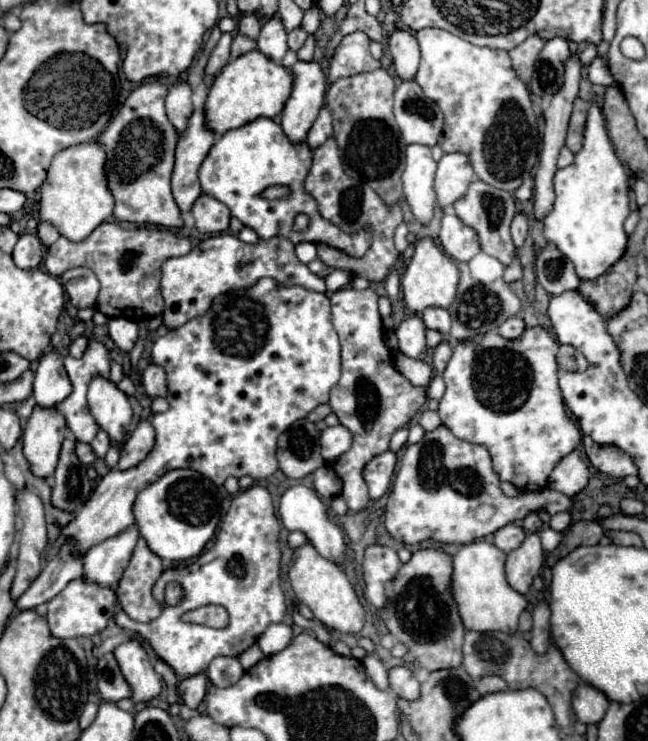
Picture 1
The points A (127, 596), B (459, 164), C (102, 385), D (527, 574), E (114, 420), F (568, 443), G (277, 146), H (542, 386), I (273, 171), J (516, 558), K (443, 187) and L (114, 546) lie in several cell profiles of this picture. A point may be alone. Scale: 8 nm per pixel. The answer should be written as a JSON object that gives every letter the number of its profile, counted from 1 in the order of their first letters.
{"A":1,"B":2,"C":3,"D":4,"E":3,"F":5,"G":6,"H":5,"I":6,"J":4,"K":2,"L":7}

